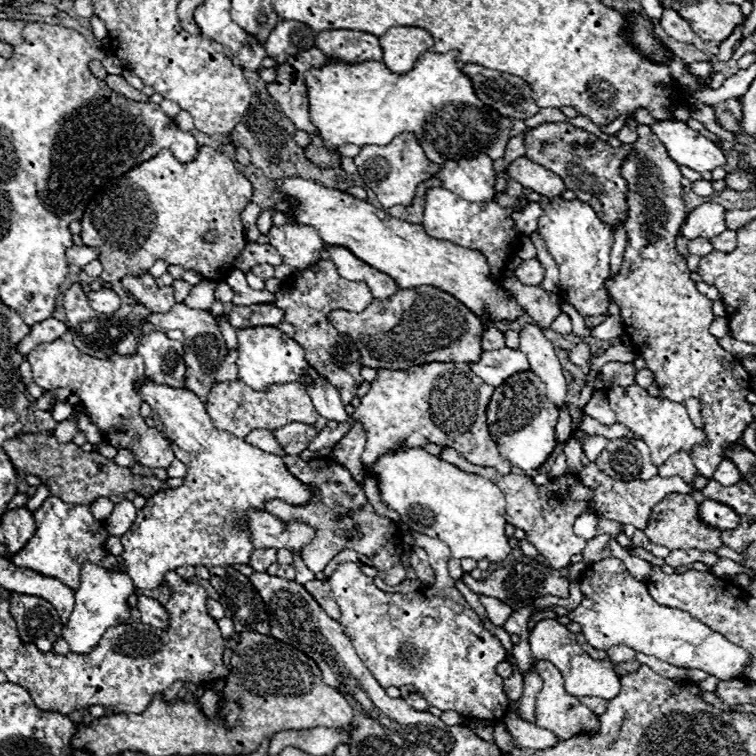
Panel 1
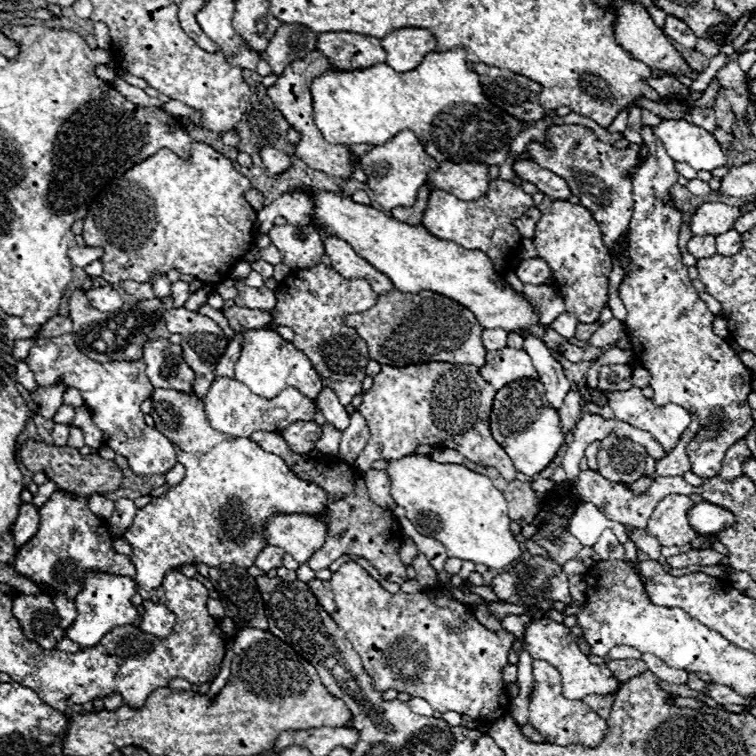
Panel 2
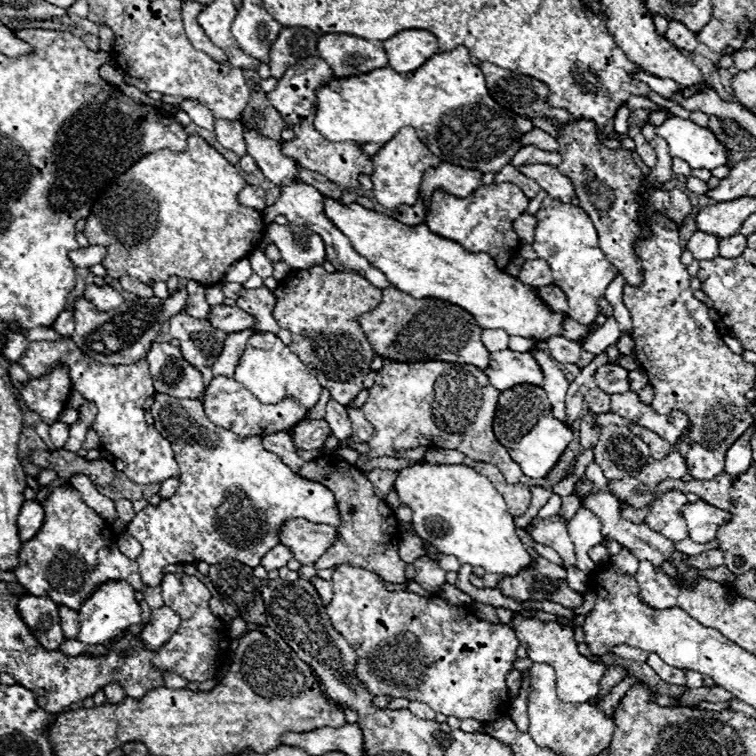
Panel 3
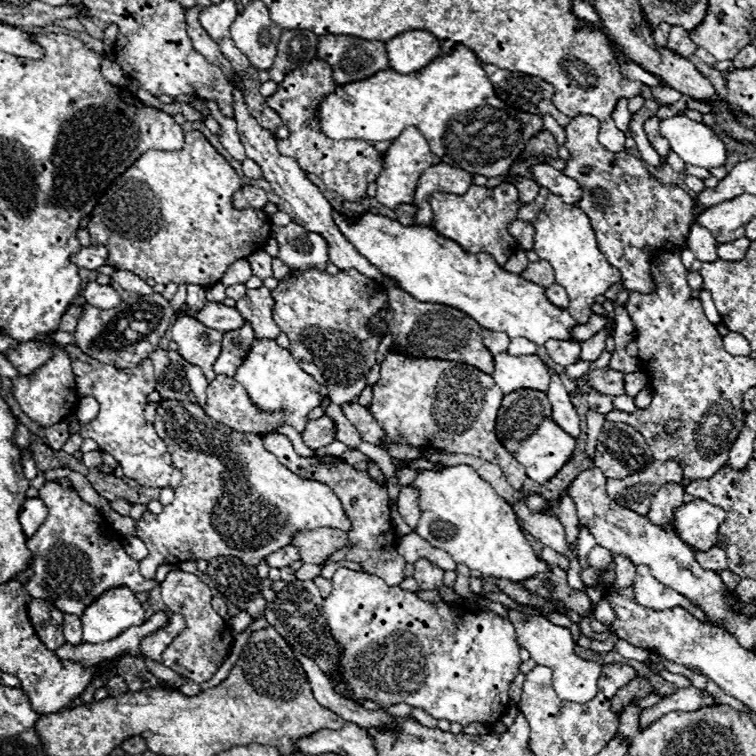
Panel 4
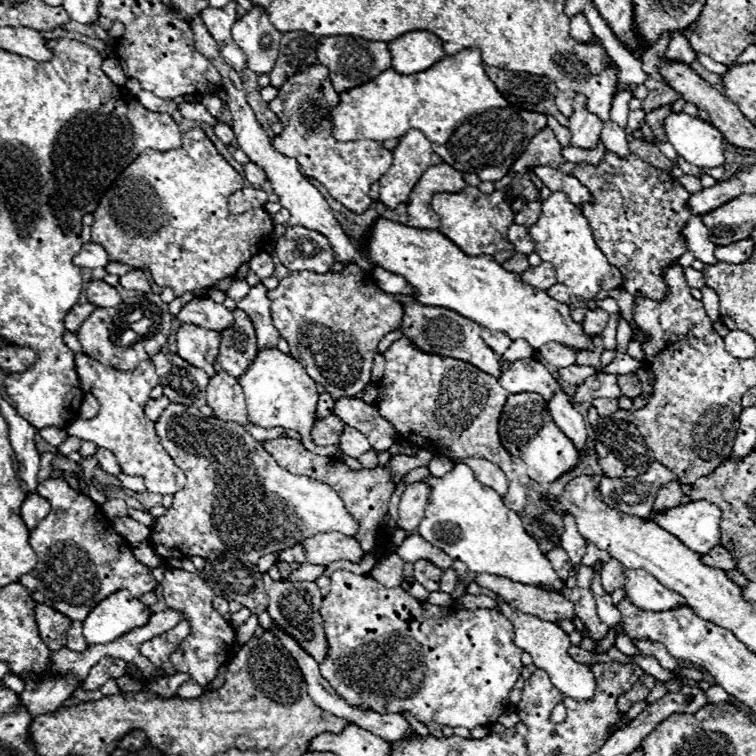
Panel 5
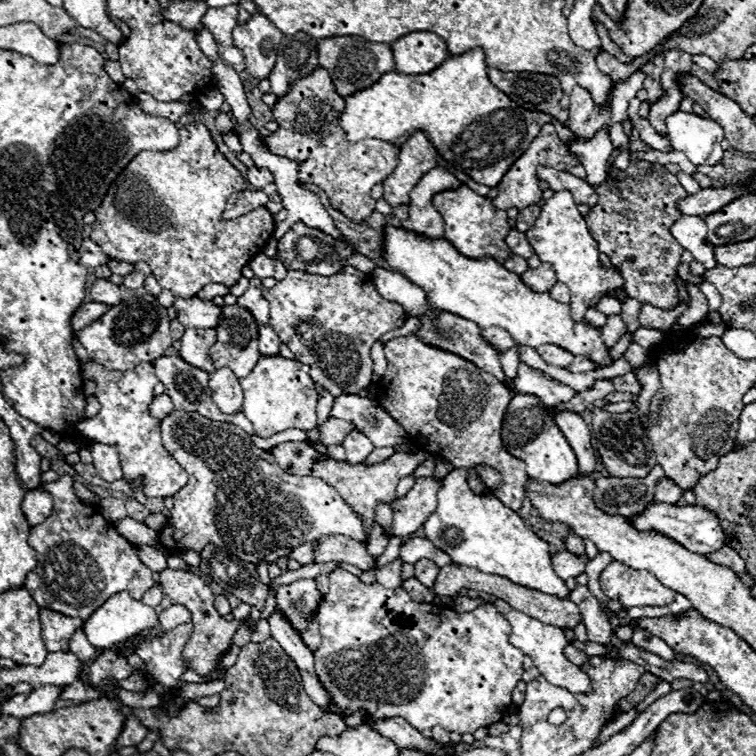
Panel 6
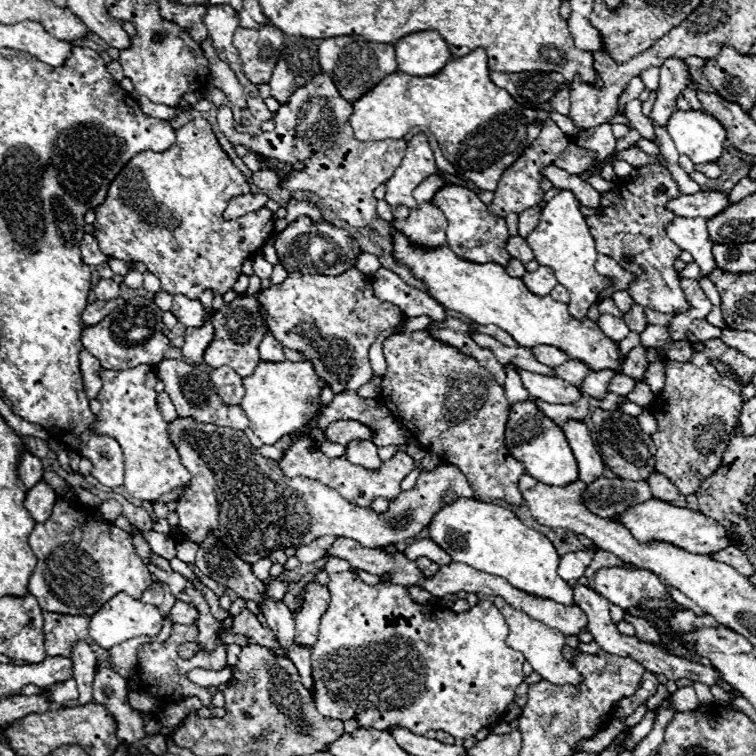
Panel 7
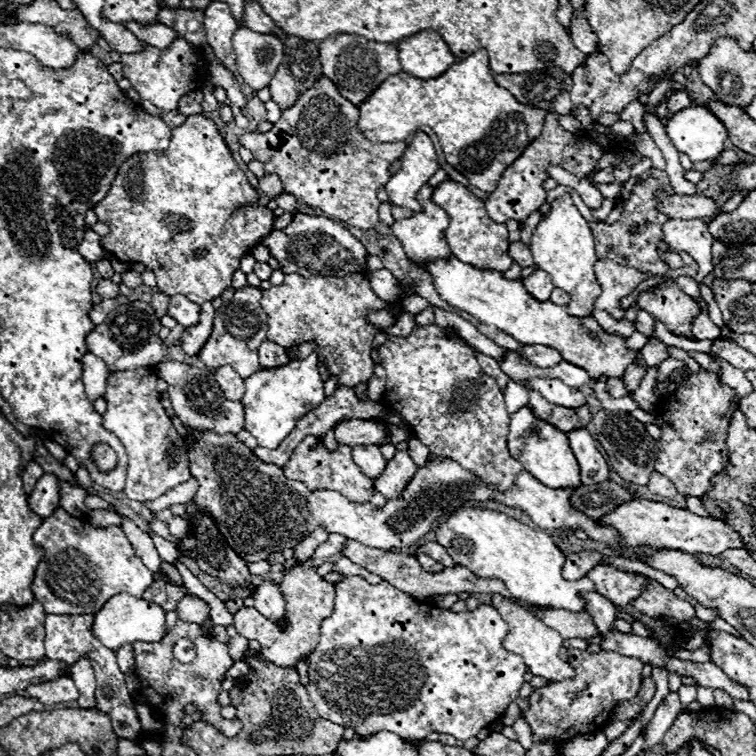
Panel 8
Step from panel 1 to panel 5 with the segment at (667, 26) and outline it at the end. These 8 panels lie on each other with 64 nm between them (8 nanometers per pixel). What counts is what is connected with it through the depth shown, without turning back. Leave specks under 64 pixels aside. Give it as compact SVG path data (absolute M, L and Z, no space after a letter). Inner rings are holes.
M680 30L672 32L670 38L670 46L666 50L666 58L674 60L674 62L684 62L684 64L692 64L696 58L696 52L692 52L688 40L680 34Z

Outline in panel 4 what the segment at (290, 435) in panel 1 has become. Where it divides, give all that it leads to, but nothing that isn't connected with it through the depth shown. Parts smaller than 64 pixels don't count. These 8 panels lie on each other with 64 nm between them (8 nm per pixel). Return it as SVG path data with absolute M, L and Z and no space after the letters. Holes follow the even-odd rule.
M322 416L318 420L310 420L306 424L302 438L304 438L304 444L312 450L328 446L336 440L336 424L332 424L332 418L328 418L328 416Z

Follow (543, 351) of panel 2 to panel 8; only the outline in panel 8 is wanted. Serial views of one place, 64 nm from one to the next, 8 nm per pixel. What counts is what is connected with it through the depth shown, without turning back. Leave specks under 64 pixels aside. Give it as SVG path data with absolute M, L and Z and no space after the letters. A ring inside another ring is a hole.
M574 430L568 434L570 448L580 464L580 478L582 484L592 486L600 480L610 480L610 466L604 456L596 448L596 440L590 436L588 430Z

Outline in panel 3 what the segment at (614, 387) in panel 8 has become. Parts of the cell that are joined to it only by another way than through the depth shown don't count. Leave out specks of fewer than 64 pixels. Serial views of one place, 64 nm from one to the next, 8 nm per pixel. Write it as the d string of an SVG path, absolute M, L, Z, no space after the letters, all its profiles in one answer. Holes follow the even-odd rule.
M632 370L628 374L628 382L632 384L632 392L640 392L644 386L648 386L648 376L644 370Z

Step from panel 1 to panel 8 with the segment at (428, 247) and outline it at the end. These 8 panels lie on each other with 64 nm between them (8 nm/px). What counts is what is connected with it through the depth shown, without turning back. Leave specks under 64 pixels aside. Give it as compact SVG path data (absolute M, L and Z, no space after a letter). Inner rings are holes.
M458 258L438 260L426 268L432 278L436 292L454 308L468 312L478 322L496 326L498 330L516 338L522 346L526 344L542 344L560 352L564 362L576 364L584 368L590 378L620 378L626 368L636 362L640 350L626 348L626 340L618 334L608 334L592 316L576 318L568 314L566 306L554 304L550 300L538 302L534 300L520 280L506 280L500 272L478 270L470 264L460 262Z

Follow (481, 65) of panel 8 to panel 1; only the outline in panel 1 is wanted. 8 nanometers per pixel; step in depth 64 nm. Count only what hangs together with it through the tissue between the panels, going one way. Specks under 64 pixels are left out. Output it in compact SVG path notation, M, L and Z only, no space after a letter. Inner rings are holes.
M424 52L418 58L416 66L406 74L390 72L384 66L384 62L342 64L330 60L330 64L326 64L324 68L314 68L306 72L310 120L318 128L320 136L328 146L344 146L344 144L386 146L388 142L392 142L394 136L402 132L412 132L422 144L426 156L436 164L444 164L446 160L458 162L462 158L472 158L478 154L486 154L492 160L498 160L504 156L514 126L506 116L498 114L494 108L488 108L482 100L478 100L472 80L462 72L458 54L460 52L446 52L446 54Z

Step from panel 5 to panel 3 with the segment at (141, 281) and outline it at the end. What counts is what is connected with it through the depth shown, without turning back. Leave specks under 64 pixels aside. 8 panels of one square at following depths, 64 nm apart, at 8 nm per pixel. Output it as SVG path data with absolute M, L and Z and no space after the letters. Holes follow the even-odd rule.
M122 276L122 278L120 278L120 284L122 284L122 288L124 288L124 290L128 290L128 292L132 292L132 294L140 296L140 298L150 298L150 296L152 296L152 288L150 288L148 284L144 284L144 282L136 280L136 278Z

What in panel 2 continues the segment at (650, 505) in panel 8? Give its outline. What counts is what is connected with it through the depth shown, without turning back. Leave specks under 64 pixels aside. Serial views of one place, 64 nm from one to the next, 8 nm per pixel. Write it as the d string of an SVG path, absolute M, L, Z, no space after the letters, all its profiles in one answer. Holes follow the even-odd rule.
M698 502L688 510L688 520L692 524L692 528L696 530L696 534L702 536L716 536L720 530L732 526L734 514L716 506L716 504L708 504L708 502Z

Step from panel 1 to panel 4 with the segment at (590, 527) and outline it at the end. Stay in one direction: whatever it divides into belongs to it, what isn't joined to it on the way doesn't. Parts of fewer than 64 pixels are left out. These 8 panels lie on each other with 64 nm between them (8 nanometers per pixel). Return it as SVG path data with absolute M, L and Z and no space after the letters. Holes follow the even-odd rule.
M584 528L580 530L580 536L578 536L578 562L582 568L588 568L588 562L586 562L586 556L588 552L596 546L596 540L592 540L594 536L590 536L590 532Z

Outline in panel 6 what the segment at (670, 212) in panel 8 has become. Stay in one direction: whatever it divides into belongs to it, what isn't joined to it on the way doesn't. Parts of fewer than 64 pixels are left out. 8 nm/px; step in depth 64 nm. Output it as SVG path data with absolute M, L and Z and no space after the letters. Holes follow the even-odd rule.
M728 186L728 188L704 188L698 194L688 196L686 200L680 200L680 204L676 204L676 208L684 214L684 216L710 216L714 212L718 212L720 208L724 208L726 204L730 204L734 198L746 194L744 190L740 190L738 186Z

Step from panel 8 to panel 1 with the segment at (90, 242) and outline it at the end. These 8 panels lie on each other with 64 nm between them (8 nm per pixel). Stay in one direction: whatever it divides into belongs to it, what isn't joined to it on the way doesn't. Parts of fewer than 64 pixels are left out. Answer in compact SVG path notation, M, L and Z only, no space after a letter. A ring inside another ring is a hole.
M72 246L66 250L66 258L70 264L76 264L76 266L86 266L88 262L96 260L100 254L100 250L96 248L88 248L88 246Z

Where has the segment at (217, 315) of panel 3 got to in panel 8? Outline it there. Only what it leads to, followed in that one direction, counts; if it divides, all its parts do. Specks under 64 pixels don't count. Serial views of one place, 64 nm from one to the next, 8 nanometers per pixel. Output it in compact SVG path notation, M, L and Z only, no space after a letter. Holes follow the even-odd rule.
M170 296L168 316L172 316L182 326L194 326L200 316L200 306L188 302L184 296Z

